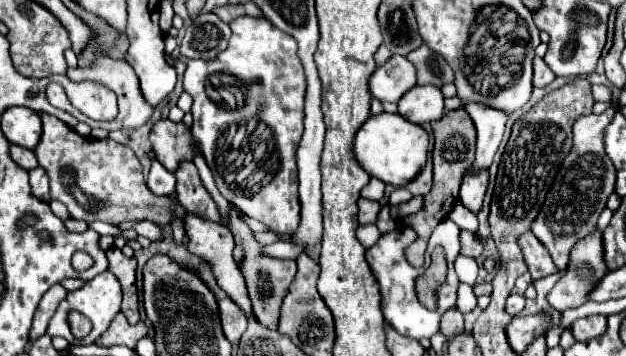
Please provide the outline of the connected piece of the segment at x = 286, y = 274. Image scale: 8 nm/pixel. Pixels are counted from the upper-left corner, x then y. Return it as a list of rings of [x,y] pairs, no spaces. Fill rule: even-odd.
[[[231,211],[231,221],[229,221],[229,229],[231,233],[235,235],[235,243],[239,243],[243,249],[245,249],[245,263],[243,263],[243,275],[245,275],[245,281],[247,281],[247,289],[249,289],[249,295],[251,295],[251,301],[253,301],[253,311],[255,311],[255,317],[271,327],[271,329],[277,329],[277,319],[279,319],[279,307],[281,307],[281,301],[283,297],[287,295],[287,289],[295,277],[295,271],[297,271],[297,263],[295,261],[279,261],[279,259],[269,259],[269,257],[259,257],[259,245],[255,243],[255,239],[251,237],[251,229],[241,221],[237,219],[237,215]]]

